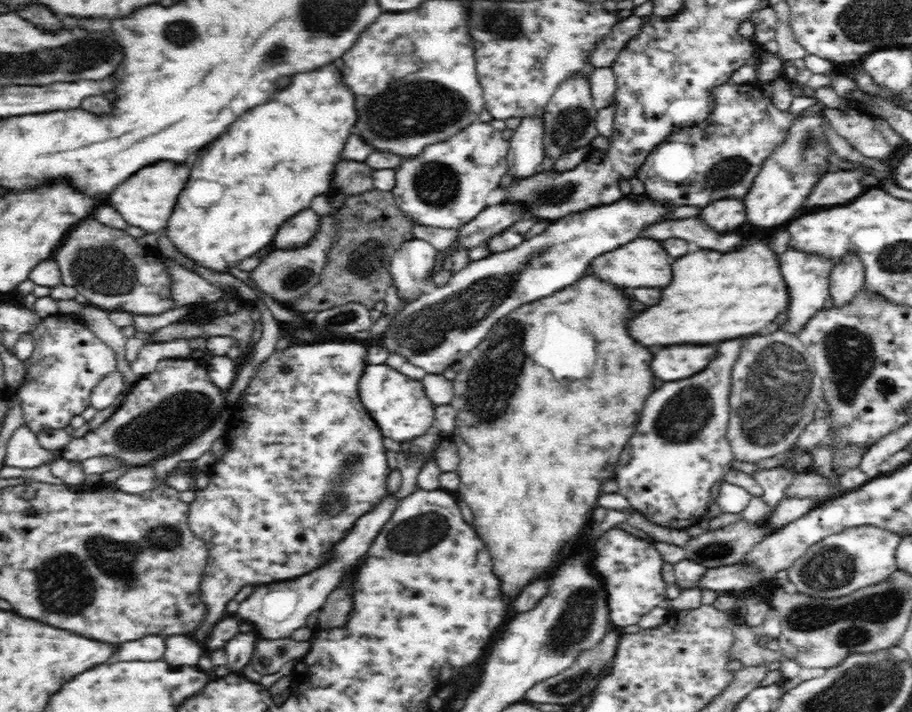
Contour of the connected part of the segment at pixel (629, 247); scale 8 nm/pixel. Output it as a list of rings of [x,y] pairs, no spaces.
[[[634,238],[632,242],[610,250],[610,252],[602,253],[596,258],[590,260],[585,275],[594,276],[600,282],[608,282],[612,286],[658,286],[662,288],[664,284],[668,284],[670,278],[670,262],[672,258],[664,254],[664,248],[656,242],[656,240],[647,240],[647,238]]]

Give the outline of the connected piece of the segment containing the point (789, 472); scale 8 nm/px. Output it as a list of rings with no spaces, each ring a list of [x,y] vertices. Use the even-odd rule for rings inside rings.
[[[778,465],[768,470],[756,471],[753,478],[764,489],[765,501],[774,506],[787,496],[787,490],[795,481],[796,475],[798,473],[792,465]]]

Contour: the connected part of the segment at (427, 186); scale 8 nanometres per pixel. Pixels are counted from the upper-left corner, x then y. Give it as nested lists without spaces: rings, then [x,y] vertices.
[[[478,121],[464,128],[460,134],[456,134],[448,141],[428,146],[416,158],[402,158],[401,167],[397,168],[398,176],[396,176],[396,186],[393,190],[400,210],[422,226],[460,228],[463,224],[470,222],[486,208],[488,204],[486,200],[490,192],[501,187],[506,180],[509,141],[502,138],[504,136],[502,133],[488,123]]]

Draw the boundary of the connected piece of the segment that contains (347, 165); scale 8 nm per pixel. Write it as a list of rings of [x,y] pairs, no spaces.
[[[339,160],[334,164],[331,186],[347,197],[373,191],[373,169],[365,162]]]

